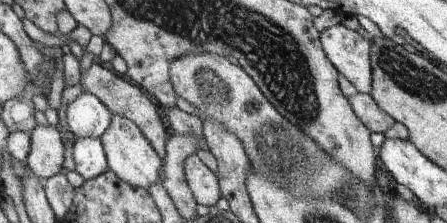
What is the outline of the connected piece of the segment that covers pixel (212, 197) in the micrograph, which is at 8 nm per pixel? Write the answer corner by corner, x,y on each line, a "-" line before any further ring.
197,153
188,155
185,160
185,177
198,204
214,207
223,195
220,194
216,176
204,166

